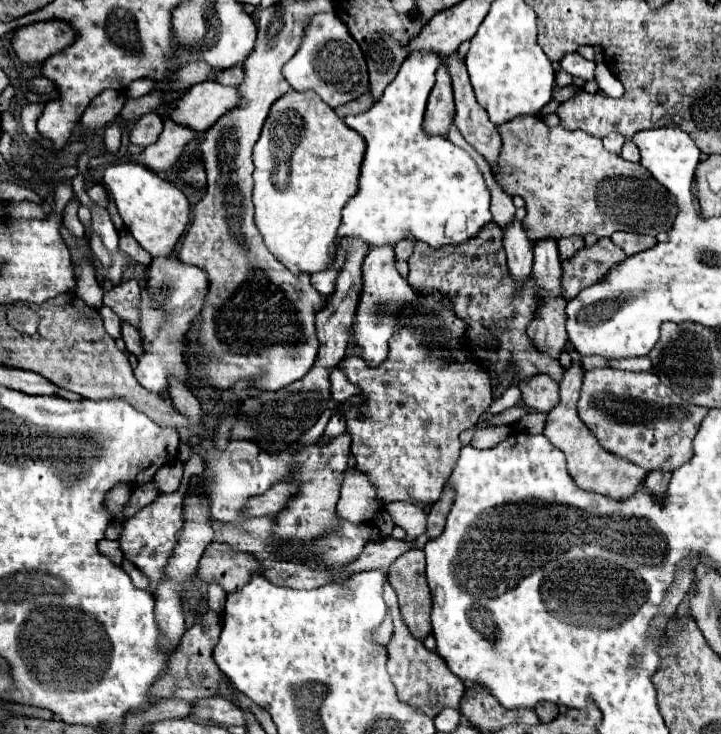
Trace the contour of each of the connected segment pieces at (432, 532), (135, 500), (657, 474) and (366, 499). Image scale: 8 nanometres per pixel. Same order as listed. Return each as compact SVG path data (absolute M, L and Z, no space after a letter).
M445 488L441 498L431 506L429 516L427 516L427 532L425 532L429 540L441 536L441 532L445 528L447 514L449 514L449 508L451 508L451 500L453 500L453 492L451 492L451 488Z
M149 482L149 484L143 486L143 488L135 488L135 490L133 490L133 496L131 496L131 504L129 504L127 510L125 510L125 516L127 516L127 518L133 516L137 510L141 510L141 508L147 506L147 504L151 504L157 496L159 496L159 490L157 490L155 482Z
M651 470L651 472L645 476L645 486L647 486L651 492L655 492L657 496L663 496L663 492L667 490L669 478L671 478L671 472Z
M355 466L347 468L343 472L337 516L349 522L363 522L373 520L377 512L381 512L381 500L377 498L377 490L373 490L369 476Z

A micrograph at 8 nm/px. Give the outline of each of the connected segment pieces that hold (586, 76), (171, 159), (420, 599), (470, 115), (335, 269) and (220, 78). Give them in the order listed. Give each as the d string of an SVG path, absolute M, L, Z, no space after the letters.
M577 52L567 54L559 64L561 64L563 70L567 70L567 72L569 72L571 76L575 76L577 80L589 82L589 80L595 78L595 62L581 58Z
M163 116L163 134L161 138L147 146L139 154L128 155L120 162L137 162L153 170L155 174L167 174L177 164L183 154L183 148L197 136L195 130L175 124L169 116Z
M419 548L403 552L387 570L389 582L399 596L399 610L405 626L417 640L425 640L431 634L431 590L425 578L425 554Z
M457 54L447 56L445 64L449 66L451 80L453 80L453 92L455 92L455 110L457 110L457 114L455 114L455 126L459 128L461 136L489 162L491 170L497 170L497 160L499 160L499 152L501 152L501 136L499 136L497 128L489 122L487 112L475 100L475 94L473 94L473 88L471 88L465 64L459 60L459 56Z
M339 262L337 266L331 266L329 270L323 270L323 272L317 272L317 274L311 274L311 284L317 292L321 292L323 296L331 296L333 290L335 290L335 280L339 276Z
M233 66L229 70L223 70L217 74L217 82L219 84L227 84L227 86L239 86L245 78L245 72L243 72L243 66Z

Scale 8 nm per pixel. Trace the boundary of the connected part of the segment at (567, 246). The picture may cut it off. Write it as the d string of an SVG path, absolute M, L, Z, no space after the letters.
M565 236L565 238L559 238L557 244L559 244L561 258L571 258L579 248L585 246L583 236Z

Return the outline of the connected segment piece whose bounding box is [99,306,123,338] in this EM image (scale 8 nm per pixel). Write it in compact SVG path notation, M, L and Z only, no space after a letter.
M103 306L103 308L99 310L99 314L101 314L103 322L105 322L105 330L107 330L107 334L113 336L113 338L121 338L121 324L123 324L121 318L119 318L117 314L113 314L111 308L107 308L107 306Z

